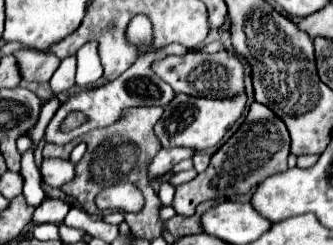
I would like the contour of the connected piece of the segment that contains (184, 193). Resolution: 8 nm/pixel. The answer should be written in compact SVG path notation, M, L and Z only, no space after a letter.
M254 102L248 110L244 124L212 156L210 166L204 172L200 172L194 180L180 184L176 188L176 194L170 206L176 210L176 214L192 216L200 202L246 194L254 186L262 184L274 172L284 172L288 168L286 164L288 154L290 154L290 136L288 136L284 122L274 112L270 112L266 106Z

